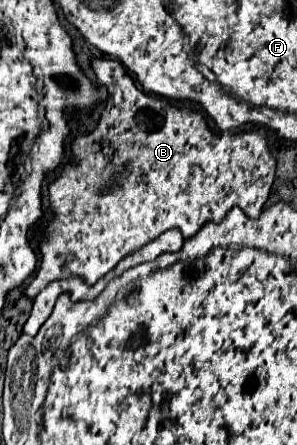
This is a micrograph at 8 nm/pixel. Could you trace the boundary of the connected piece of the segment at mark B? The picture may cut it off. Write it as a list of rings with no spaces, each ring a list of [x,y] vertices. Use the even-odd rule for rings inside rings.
[[[94,60],[92,68],[110,96],[110,104],[104,108],[102,114],[102,120],[108,124],[108,148],[100,150],[100,154],[108,156],[108,160],[92,160],[84,168],[64,170],[60,180],[50,184],[50,188],[66,188],[50,190],[52,206],[78,208],[72,208],[72,212],[54,218],[48,238],[40,244],[40,268],[24,290],[28,298],[34,298],[48,282],[68,276],[80,276],[88,284],[94,284],[98,278],[110,272],[122,256],[138,250],[168,228],[178,228],[184,238],[190,238],[200,230],[204,222],[220,222],[232,206],[242,208],[242,212],[250,218],[258,218],[274,182],[276,160],[268,150],[268,138],[264,130],[252,130],[242,134],[214,134],[200,112],[172,106],[172,102],[166,98],[156,98],[152,94],[142,92],[116,60]],[[82,206],[104,206],[104,212],[100,210],[98,220],[86,216],[86,224],[78,224],[78,212]]]

